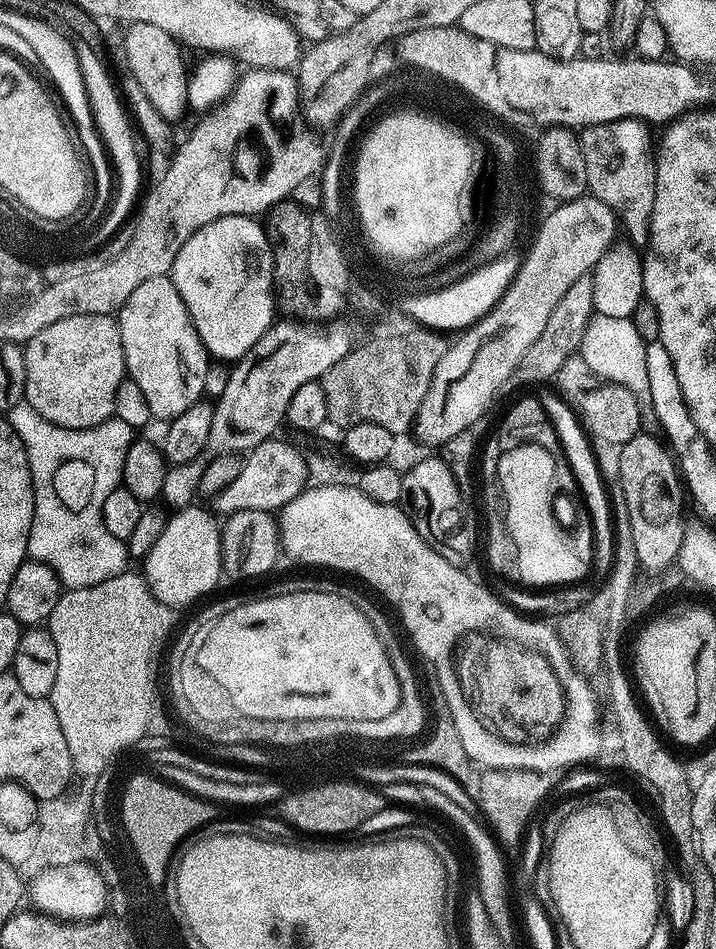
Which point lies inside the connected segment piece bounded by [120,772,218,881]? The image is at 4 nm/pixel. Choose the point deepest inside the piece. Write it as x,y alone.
160,816

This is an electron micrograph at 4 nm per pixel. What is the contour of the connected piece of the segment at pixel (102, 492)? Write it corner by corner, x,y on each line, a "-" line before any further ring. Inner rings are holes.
22,402
6,413
6,419
22,438
26,458
30,462
30,474
34,486
34,522
30,526
28,556
42,562
56,575
65,589
98,586
106,578
114,578
129,567
130,557
125,541
114,538
102,522
102,502
122,484
122,466
126,462
126,450
130,450
134,429
126,422
109,418
93,428
63,428
38,414
34,406

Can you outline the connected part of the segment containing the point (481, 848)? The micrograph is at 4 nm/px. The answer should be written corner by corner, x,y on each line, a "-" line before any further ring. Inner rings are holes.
394,780
394,783
383,785
382,791
385,799
394,801
395,803
417,808
432,808
440,812
444,817
448,818
465,836
467,842
473,849
474,868
476,870
475,891
478,892
480,900
486,909
491,912
504,910
508,906
508,874
506,872
506,864
502,856
503,851
495,837
487,830
487,827
473,814
465,811
446,797
446,794
438,792
437,789
431,786
420,785
413,782
-
394,799
394,800
392,800
-
502,853
502,854
501,854

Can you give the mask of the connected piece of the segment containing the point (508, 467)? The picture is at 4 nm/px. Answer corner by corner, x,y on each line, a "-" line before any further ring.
523,444
509,452
499,453
498,458
504,461
502,466
496,464
494,472
498,484
506,489
507,501
512,503
512,530
524,532
524,536
520,538
520,569
529,578
537,580
537,589
544,590
548,586
544,583
545,578
554,578
558,582
564,580
580,580
586,576
586,569
582,566
580,559
577,559
574,552
568,548
564,540
561,538
563,527
561,521
556,521
556,516
552,513
552,501
554,501
553,492
550,490
550,482
554,477
554,470
558,466
558,461
554,459
546,450
542,450
542,446
534,446
533,444

